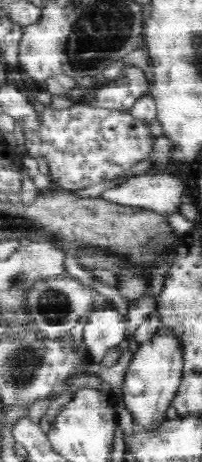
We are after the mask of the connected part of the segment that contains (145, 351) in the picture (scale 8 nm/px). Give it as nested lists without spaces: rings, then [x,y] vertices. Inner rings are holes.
[[[162,325],[158,333],[139,347],[139,350],[129,361],[122,386],[122,395],[129,418],[134,426],[147,432],[149,429],[158,428],[166,421],[166,412],[171,407],[183,378],[183,350],[177,342],[176,334],[167,326]]]

